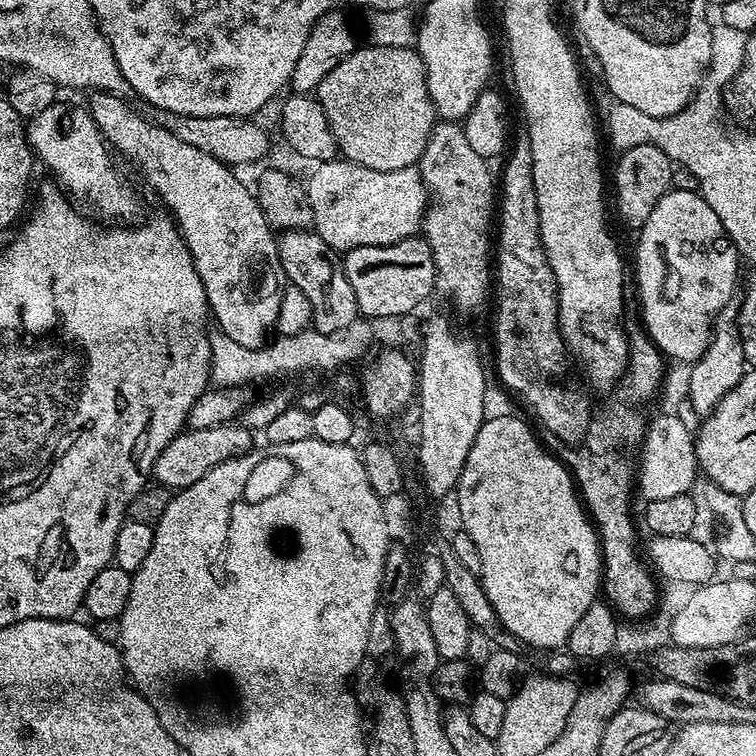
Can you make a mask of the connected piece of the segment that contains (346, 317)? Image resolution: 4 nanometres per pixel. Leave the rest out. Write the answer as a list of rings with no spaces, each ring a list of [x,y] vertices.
[[[284,230],[276,241],[275,259],[278,268],[293,288],[302,290],[310,298],[312,307],[311,327],[326,334],[349,328],[361,315],[354,298],[354,288],[344,273],[343,263],[338,259],[337,249],[331,248],[314,230]]]

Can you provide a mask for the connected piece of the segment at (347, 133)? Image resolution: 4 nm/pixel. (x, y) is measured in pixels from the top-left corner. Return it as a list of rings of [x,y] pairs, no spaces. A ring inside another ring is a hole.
[[[357,47],[349,56],[340,60],[338,66],[326,74],[326,78],[322,78],[314,95],[330,122],[339,155],[370,170],[402,170],[413,167],[419,161],[422,150],[426,150],[426,142],[438,123],[436,107],[432,104],[432,95],[428,89],[428,71],[415,47]]]

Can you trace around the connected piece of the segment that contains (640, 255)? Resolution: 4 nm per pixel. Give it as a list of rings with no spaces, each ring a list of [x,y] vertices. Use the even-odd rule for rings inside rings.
[[[669,190],[654,206],[654,210],[650,210],[650,218],[646,218],[644,227],[639,229],[638,236],[640,236],[640,241],[636,244],[636,280],[640,283],[640,304],[644,307],[644,324],[648,327],[647,335],[665,357],[671,358],[673,356],[676,360],[695,362],[708,346],[712,334],[713,320],[722,310],[722,306],[726,305],[737,291],[736,260],[738,261],[738,253],[736,245],[726,234],[722,222],[718,222],[718,214],[714,214],[714,210],[710,210],[710,206],[700,197],[700,193],[687,192],[686,190]]]

